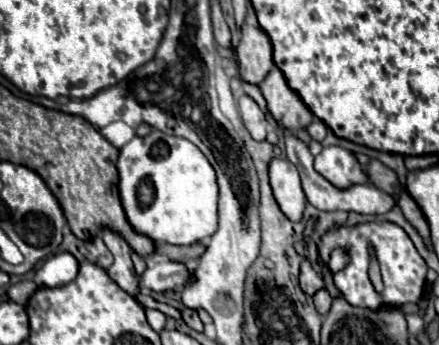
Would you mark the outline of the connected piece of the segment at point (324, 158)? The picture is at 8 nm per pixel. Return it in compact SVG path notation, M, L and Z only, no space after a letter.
M338 146L322 148L322 152L314 156L314 170L322 176L344 176L344 188L352 184L368 184L368 178L354 154Z

